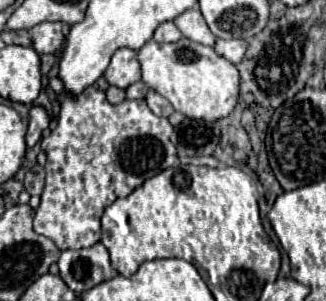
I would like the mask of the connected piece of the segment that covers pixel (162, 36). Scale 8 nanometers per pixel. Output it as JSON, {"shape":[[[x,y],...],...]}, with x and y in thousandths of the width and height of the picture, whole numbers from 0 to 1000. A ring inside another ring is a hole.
{"shape":[[[500,73],[469,113],[475,140],[543,140],[549,126],[555,126],[555,113],[531,73]]]}

